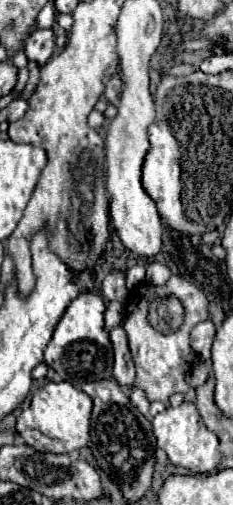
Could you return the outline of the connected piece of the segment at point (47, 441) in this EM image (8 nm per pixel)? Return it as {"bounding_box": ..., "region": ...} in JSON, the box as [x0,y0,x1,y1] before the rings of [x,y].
{"bounding_box":[16,382,92,454],"region":[[[48,382],[40,390],[32,394],[32,402],[22,414],[18,416],[16,432],[24,440],[26,446],[38,452],[52,452],[52,454],[70,454],[80,450],[90,440],[90,414],[92,414],[92,400],[70,382]]]}

